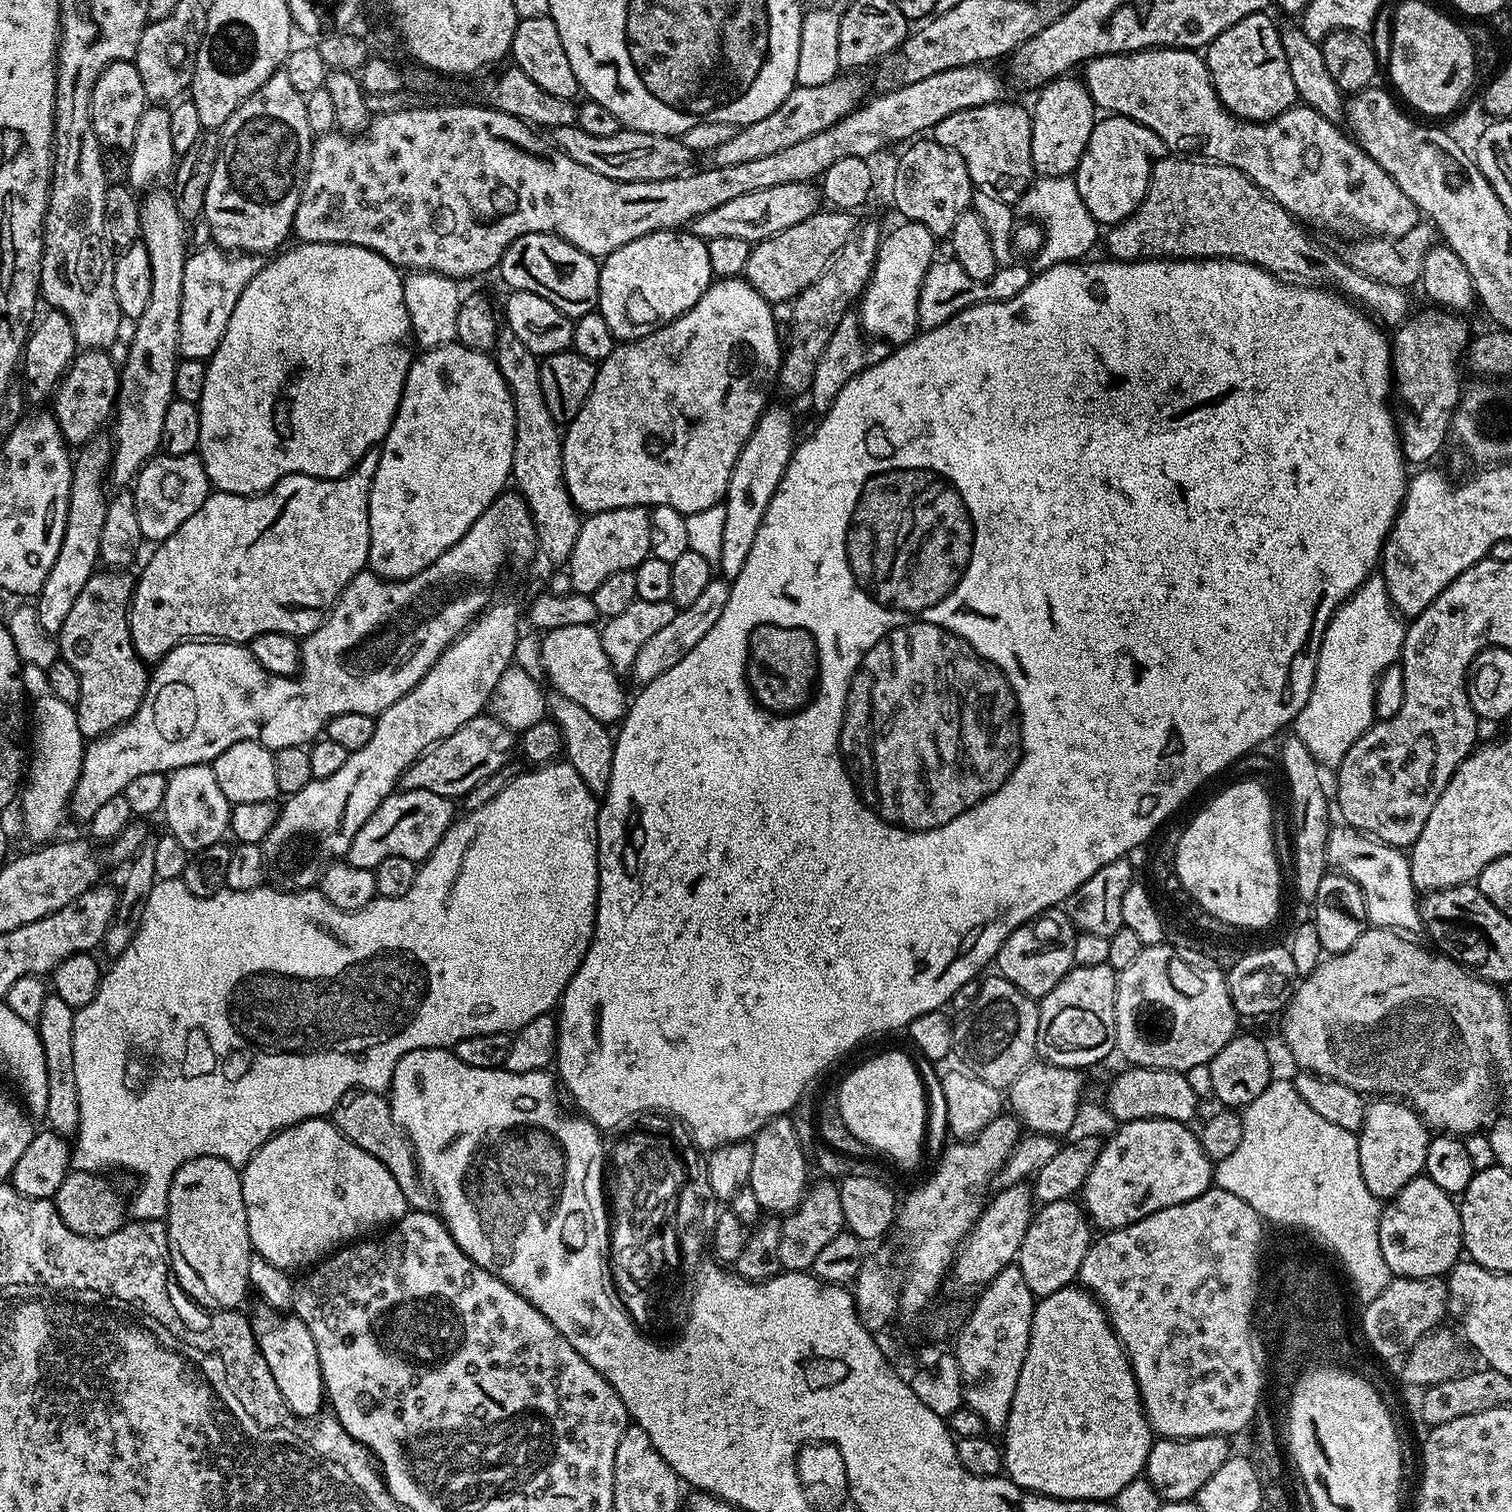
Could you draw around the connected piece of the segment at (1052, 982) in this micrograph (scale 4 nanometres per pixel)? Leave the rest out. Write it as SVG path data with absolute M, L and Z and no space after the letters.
M1059 907L1039 912L1033 920L1018 926L1006 942L1002 942L994 961L995 971L1014 982L1014 986L1027 996L1039 998L1050 994L1050 990L1054 990L1054 986L1058 986L1058 982L1062 982L1064 975L1074 967L1076 933L1067 912Z

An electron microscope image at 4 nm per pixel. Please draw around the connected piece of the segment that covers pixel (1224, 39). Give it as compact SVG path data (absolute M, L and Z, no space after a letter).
M1267 11L1255 12L1227 28L1206 49L1208 73L1218 98L1241 120L1273 120L1293 107L1298 97L1283 53L1281 29L1276 29Z

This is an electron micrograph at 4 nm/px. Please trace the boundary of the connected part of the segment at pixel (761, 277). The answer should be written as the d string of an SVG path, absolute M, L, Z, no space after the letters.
M841 209L827 211L818 210L810 218L803 219L797 225L787 227L786 230L771 236L770 239L759 241L751 247L752 252L747 260L744 276L748 283L758 290L758 294L762 294L762 298L766 298L769 302L777 302L776 300L791 302L795 300L806 286L812 285L821 276L829 261L836 256L838 250L846 244L853 232L856 231L858 220L855 220L853 217L855 215L851 211Z

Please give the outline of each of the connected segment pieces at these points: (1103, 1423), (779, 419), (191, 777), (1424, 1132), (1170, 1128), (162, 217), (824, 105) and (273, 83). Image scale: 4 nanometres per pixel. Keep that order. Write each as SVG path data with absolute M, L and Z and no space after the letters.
M1069 1286L1039 1297L1032 1315L1026 1362L1022 1362L1008 1424L1002 1433L1007 1479L1039 1496L1108 1502L1145 1471L1153 1443L1154 1433L1140 1401L1132 1363L1099 1300L1083 1286Z
M775 404L765 408L756 423L756 429L744 443L744 449L740 451L738 462L730 474L728 493L722 501L726 510L726 523L722 530L722 558L718 572L729 582L736 580L738 574L742 574L742 566L746 566L746 557L754 547L754 538L758 535L758 526L762 526L766 506L770 506L770 498L774 498L778 482L782 482L782 474L790 462L793 447L798 440L791 410Z
M211 763L182 766L168 776L162 817L168 823L167 831L186 846L188 853L195 854L221 843L230 832L231 812L226 794L222 794L218 778L214 778Z
M1376 1098L1365 1107L1364 1124L1358 1133L1362 1178L1376 1199L1387 1202L1415 1176L1421 1175L1426 1162L1430 1129L1419 1114L1396 1098Z
M1129 1120L1117 1128L1120 1129L1109 1140L1103 1141L1082 1189L1082 1207L1097 1229L1111 1230L1130 1226L1158 1210L1166 1210L1166 1206L1190 1202L1190 1198L1198 1198L1198 1194L1213 1187L1213 1161L1202 1150L1199 1135L1193 1129L1191 1132L1188 1124L1179 1124L1173 1120Z
M152 190L147 193L148 197L140 200L140 240L144 245L144 249L148 251L148 265L150 266L150 302L146 306L146 311L134 321L136 328L132 332L132 345L128 348L128 357L125 358L124 364L119 369L120 373L120 394L116 397L116 407L114 409L114 424L116 420L116 432L114 431L114 439L112 442L112 467L110 469L111 483L128 486L135 481L136 475L140 469L157 455L160 448L160 439L162 438L162 422L166 419L166 406L170 406L170 402L174 398L174 370L176 369L176 361L180 356L180 343L178 342L178 322L180 321L180 311L182 310L182 270L186 270L186 262L190 255L190 228L184 219L178 214L178 206L176 205L176 197L171 191L156 192L160 190Z
M839 74L832 81L818 86L799 85L766 118L746 124L735 129L733 136L728 136L712 152L711 163L715 167L738 166L741 162L754 162L757 158L767 158L769 154L778 154L786 146L795 146L802 138L810 138L830 126L834 126L843 116L850 114L865 103L864 80L860 74Z
M283 70L274 73L256 93L250 98L246 98L246 102L242 102L242 106L238 106L238 110L234 110L234 114L230 114L230 118L224 123L222 135L220 136L220 153L214 162L214 174L210 174L210 186L206 186L206 202L204 203L204 215L202 217L203 223L210 226L212 244L215 247L222 248L229 254L265 254L264 252L272 254L285 243L283 240L287 236L291 237L293 235L292 223L310 170L313 143L314 133L306 122L306 98L301 92L294 90L290 78L286 78Z

